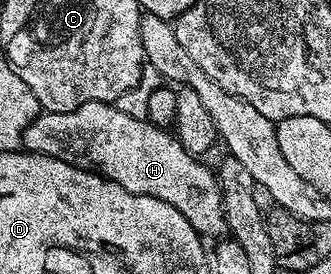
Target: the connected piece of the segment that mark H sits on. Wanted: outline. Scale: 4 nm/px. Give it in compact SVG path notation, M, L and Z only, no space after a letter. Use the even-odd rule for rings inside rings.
M87 102L70 112L42 111L24 128L21 143L26 152L47 154L76 168L96 170L131 194L154 196L167 202L167 206L175 206L202 237L226 235L216 171L183 150L176 135L157 128L146 119L123 114L116 103Z

